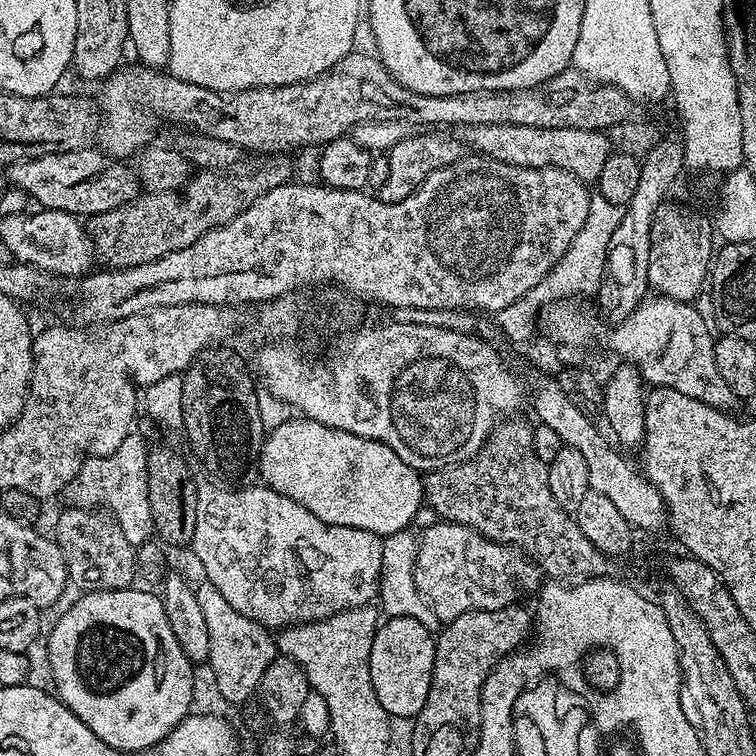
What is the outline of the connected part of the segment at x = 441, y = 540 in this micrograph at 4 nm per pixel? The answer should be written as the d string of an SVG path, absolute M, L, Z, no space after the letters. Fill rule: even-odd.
M435 518L427 522L429 524L424 529L415 533L414 586L418 594L422 594L426 606L434 610L437 621L451 622L462 618L462 614L470 614L470 610L498 610L511 604L520 604L523 596L533 591L533 568L511 549L492 540L485 540L466 526L448 524L445 520Z

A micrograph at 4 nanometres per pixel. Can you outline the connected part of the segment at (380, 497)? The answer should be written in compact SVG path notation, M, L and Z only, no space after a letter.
M293 415L279 426L265 428L260 433L260 446L256 455L256 480L270 494L294 498L314 506L318 514L334 522L346 522L370 528L387 530L397 527L415 508L418 508L418 476L413 465L404 461L394 450L378 438L356 432L353 428L342 430L318 419Z

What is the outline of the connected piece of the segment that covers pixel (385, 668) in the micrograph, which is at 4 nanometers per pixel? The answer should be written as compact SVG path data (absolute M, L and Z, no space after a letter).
M401 616L387 617L375 632L370 650L369 668L374 686L374 692L382 704L385 712L393 719L415 719L425 705L426 697L432 685L433 670L436 662L437 639L432 636L429 625L414 618L402 618Z

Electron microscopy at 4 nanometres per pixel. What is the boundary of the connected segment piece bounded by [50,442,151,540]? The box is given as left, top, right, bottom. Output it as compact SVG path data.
M125 442L101 460L93 460L88 468L70 486L62 486L58 494L54 494L50 499L58 503L59 512L65 511L66 506L74 504L84 504L86 502L98 502L116 511L118 522L125 530L125 540L138 538L149 531L151 518L149 512L150 497L146 494L146 474L148 473L149 457L144 456L144 452L133 442Z

